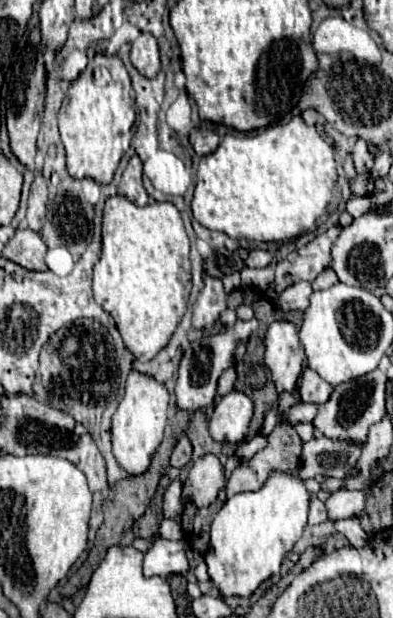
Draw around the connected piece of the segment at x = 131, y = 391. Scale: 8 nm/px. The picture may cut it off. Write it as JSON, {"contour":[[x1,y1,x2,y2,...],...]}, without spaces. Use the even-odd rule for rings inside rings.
{"contour":[[130,372,126,380,126,392,124,398,120,400,114,416,112,416,112,452,118,460,118,464,130,474,130,476,140,476,148,470,150,460,154,452,158,450,162,442,162,432,168,422,168,392,164,384,156,382,154,378,140,374,140,372]]}

